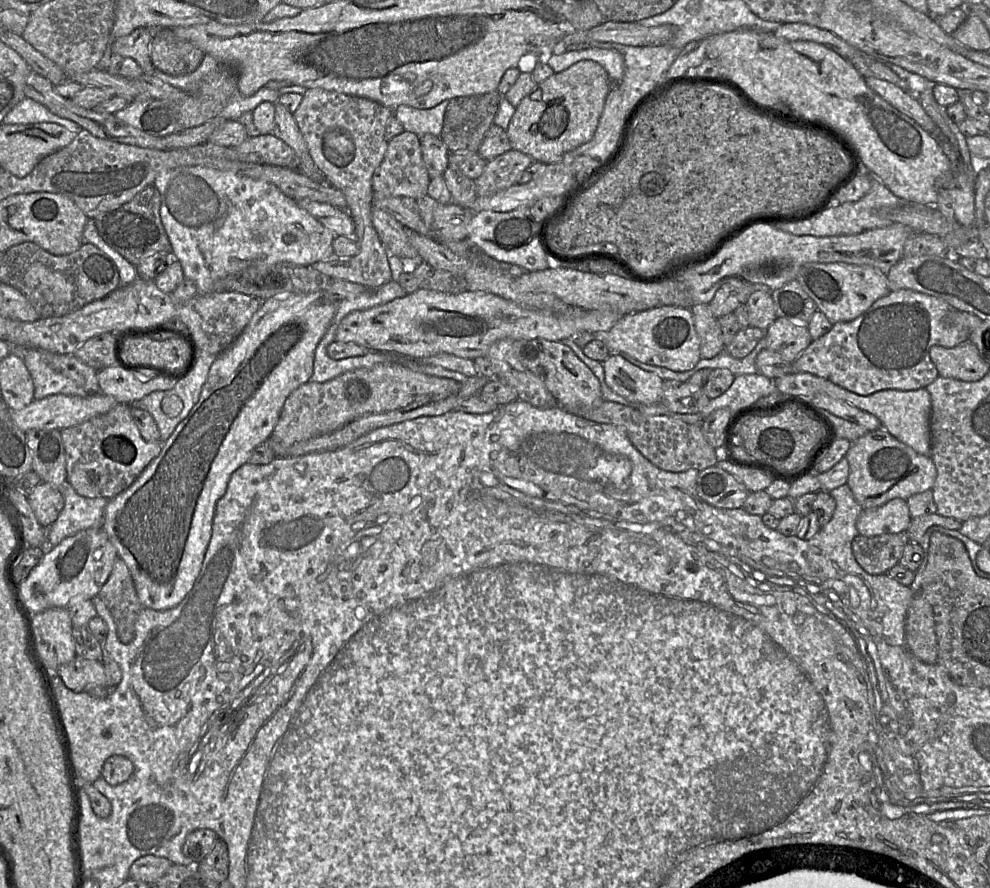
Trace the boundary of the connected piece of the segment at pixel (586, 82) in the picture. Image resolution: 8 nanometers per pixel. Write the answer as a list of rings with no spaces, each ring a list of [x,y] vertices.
[[[581,60],[566,70],[555,72],[538,85],[538,89],[522,99],[515,108],[507,128],[512,149],[523,152],[534,161],[551,164],[559,162],[565,153],[590,141],[597,129],[605,100],[611,88],[611,79],[606,70],[592,60]]]

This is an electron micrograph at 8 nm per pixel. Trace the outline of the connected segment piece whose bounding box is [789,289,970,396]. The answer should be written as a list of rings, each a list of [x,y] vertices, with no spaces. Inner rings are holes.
[[[908,289],[890,291],[856,319],[835,323],[827,334],[813,340],[791,364],[789,373],[810,373],[861,396],[887,389],[925,388],[939,377],[930,357],[931,347],[953,348],[969,338],[970,330],[966,327],[955,327],[946,323],[946,316],[953,309],[947,302],[927,294]]]

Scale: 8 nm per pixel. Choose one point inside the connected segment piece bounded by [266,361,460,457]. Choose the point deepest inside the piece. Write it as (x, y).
(313, 409)

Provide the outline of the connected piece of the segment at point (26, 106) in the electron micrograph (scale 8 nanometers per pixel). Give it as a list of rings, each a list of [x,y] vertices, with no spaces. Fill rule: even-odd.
[[[25,97],[12,108],[3,120],[4,124],[35,124],[42,122],[59,124],[75,133],[81,131],[81,127],[75,122],[53,114],[45,106],[29,97]]]

